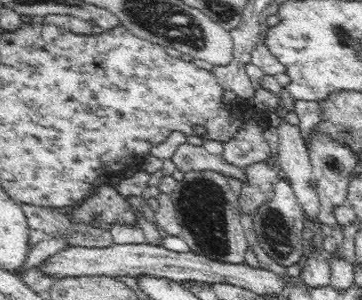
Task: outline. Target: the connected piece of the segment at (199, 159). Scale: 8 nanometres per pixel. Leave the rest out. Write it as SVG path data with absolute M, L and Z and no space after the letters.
M188 142L179 144L171 160L182 172L215 171L247 183L245 171L241 167L228 163L228 160L222 155L209 153L203 146L196 146Z

